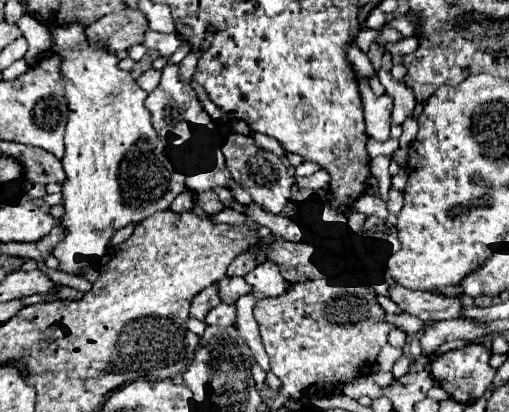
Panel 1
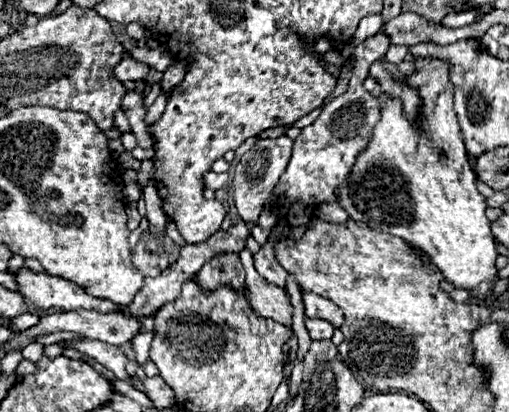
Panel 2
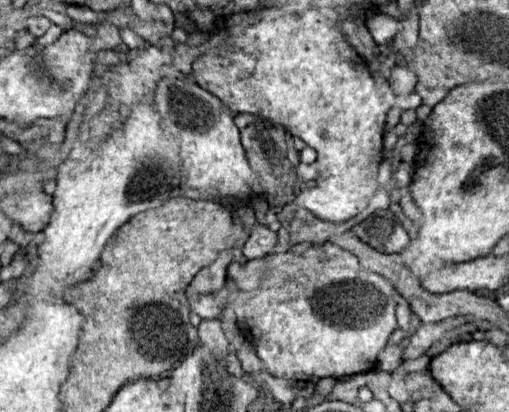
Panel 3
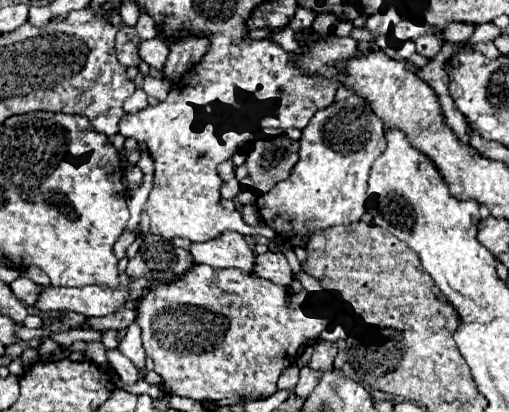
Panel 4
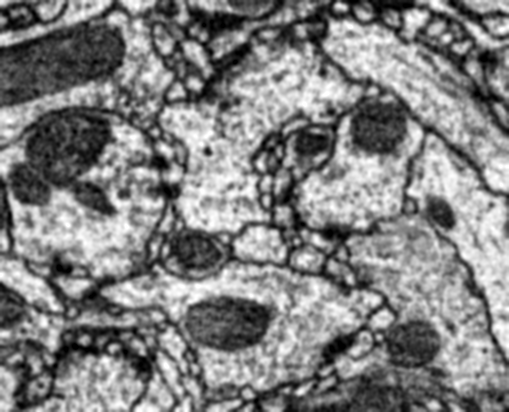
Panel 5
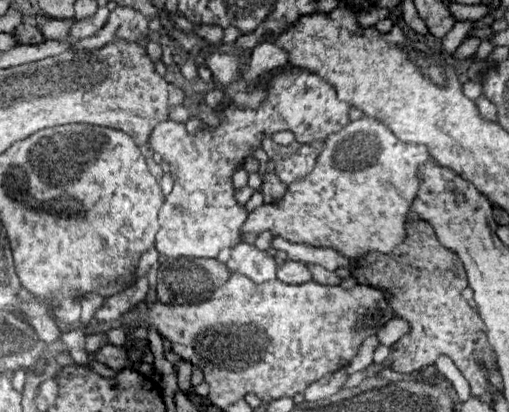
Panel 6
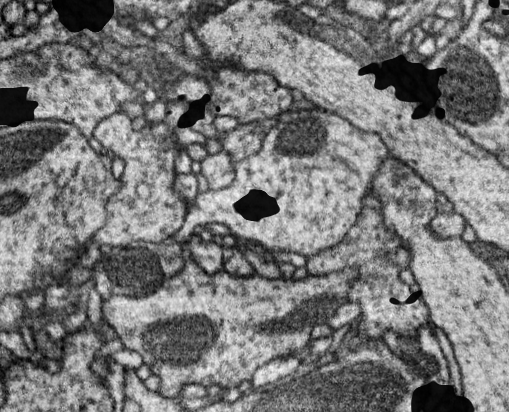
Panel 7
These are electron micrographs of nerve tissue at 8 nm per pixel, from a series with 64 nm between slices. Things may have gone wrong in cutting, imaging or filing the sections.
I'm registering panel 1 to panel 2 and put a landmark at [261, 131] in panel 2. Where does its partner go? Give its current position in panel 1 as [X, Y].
[261, 129]

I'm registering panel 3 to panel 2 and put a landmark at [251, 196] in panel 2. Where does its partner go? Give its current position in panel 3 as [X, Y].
[276, 185]

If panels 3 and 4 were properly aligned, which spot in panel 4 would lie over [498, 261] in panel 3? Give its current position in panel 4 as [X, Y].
[38, 287]

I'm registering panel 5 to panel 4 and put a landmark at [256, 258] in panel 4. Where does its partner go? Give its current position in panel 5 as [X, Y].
[292, 252]

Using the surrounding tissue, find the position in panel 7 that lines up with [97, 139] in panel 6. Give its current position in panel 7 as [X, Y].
[47, 135]

